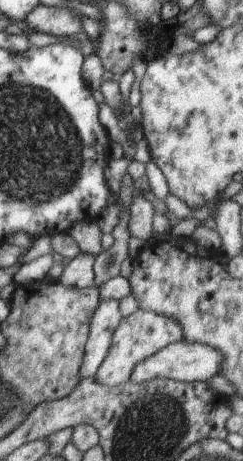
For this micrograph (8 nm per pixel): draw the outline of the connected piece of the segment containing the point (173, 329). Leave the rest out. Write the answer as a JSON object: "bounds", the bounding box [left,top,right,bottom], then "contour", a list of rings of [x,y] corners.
{"bounds":[96,308,183,387],"contour":[[[138,308],[134,310],[134,313],[120,318],[116,331],[114,331],[111,348],[108,350],[104,363],[102,363],[97,371],[96,379],[102,385],[107,385],[108,387],[114,387],[119,383],[126,383],[136,363],[146,360],[147,357],[152,356],[162,348],[166,348],[167,345],[182,341],[183,337],[183,330],[177,321]]]}

